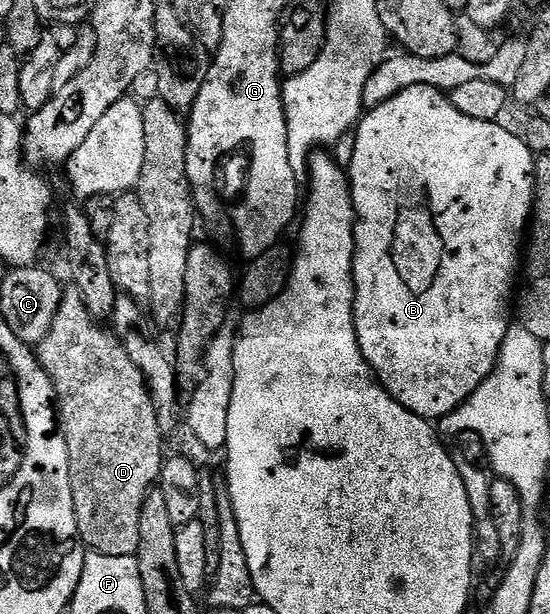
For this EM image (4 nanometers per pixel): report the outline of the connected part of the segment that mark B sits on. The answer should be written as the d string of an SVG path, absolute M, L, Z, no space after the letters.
M427 84L410 86L402 90L402 94L394 94L394 98L382 102L382 106L365 111L354 132L356 145L352 148L350 187L352 205L356 211L356 253L352 273L356 283L354 322L358 346L380 385L399 404L406 406L406 410L429 422L438 422L444 416L449 416L455 408L468 401L478 386L482 386L484 379L494 370L510 327L508 311L514 308L514 289L518 284L518 269L522 264L522 245L532 215L534 157L523 135L516 133L515 136L502 125L500 122L478 121L467 117L453 106L441 89L431 88Z

